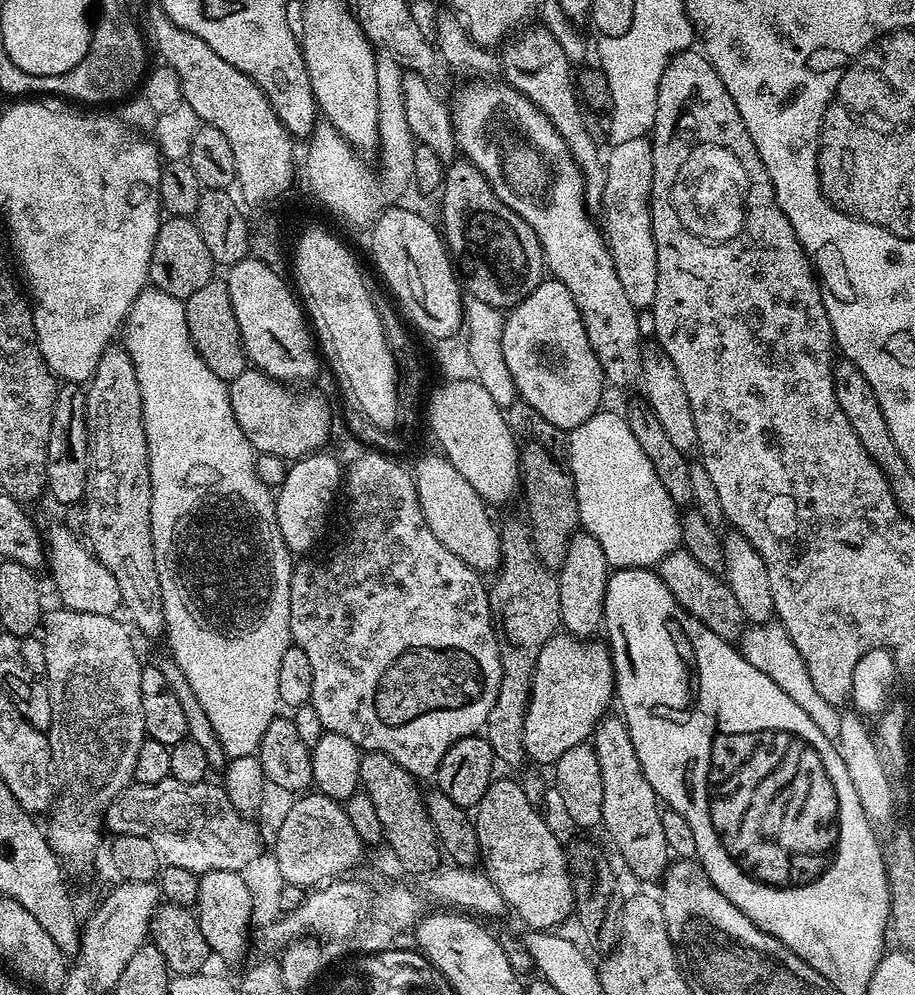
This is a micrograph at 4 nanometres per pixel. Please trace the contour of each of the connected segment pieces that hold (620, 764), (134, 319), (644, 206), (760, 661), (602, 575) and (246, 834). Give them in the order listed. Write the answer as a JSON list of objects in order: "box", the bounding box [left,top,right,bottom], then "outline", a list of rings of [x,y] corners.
[{"box":[594,715,670,881],"outline":[[[615,715],[605,716],[594,733],[598,766],[602,766],[602,828],[608,831],[613,846],[638,879],[659,881],[670,863],[670,849],[660,817],[662,804],[650,782],[646,782],[628,727]]]},{"box":[122,286,294,758],"outline":[[[148,286],[138,294],[134,306],[128,311],[128,318],[122,329],[122,347],[128,351],[128,357],[134,362],[134,370],[138,374],[138,386],[142,396],[142,414],[144,429],[148,443],[150,458],[150,482],[152,497],[150,498],[150,522],[154,538],[154,558],[158,566],[158,582],[162,586],[162,606],[164,607],[164,630],[170,655],[186,674],[191,689],[198,696],[206,715],[214,726],[214,733],[221,742],[222,750],[228,758],[236,756],[255,756],[259,753],[262,736],[266,734],[266,726],[281,711],[278,698],[278,666],[282,662],[282,654],[292,644],[290,630],[290,582],[294,567],[294,553],[286,546],[286,538],[282,538],[282,530],[278,528],[276,513],[276,497],[273,489],[268,488],[256,473],[255,448],[242,434],[242,426],[238,426],[238,418],[234,418],[234,410],[230,406],[228,384],[202,362],[196,352],[194,342],[190,338],[190,330],[186,326],[184,301],[166,294],[162,290]]]},{"box":[600,138,658,310],"outline":[[[641,138],[611,145],[607,150],[604,165],[606,184],[600,203],[604,212],[602,232],[626,298],[630,298],[636,309],[648,310],[658,290],[658,258],[652,233],[652,142],[651,139]]]},{"box":[738,622,841,742],"outline":[[[776,622],[769,623],[767,626],[745,627],[738,644],[744,657],[750,662],[750,666],[758,666],[758,670],[762,670],[762,674],[766,674],[766,678],[770,678],[770,682],[778,686],[778,690],[790,694],[790,698],[794,698],[794,702],[798,702],[798,706],[802,706],[802,710],[810,714],[814,726],[818,726],[818,730],[822,730],[822,734],[826,734],[828,740],[833,742],[838,740],[841,709],[837,705],[826,702],[826,698],[822,698],[822,694],[814,690],[810,670],[806,670],[806,662],[802,654],[798,654],[798,646],[794,646],[785,628],[781,628]]]},{"box":[558,530,610,638],"outline":[[[583,530],[572,535],[566,550],[566,562],[558,569],[558,602],[560,603],[560,623],[567,635],[577,638],[592,638],[601,631],[604,623],[604,599],[610,575],[610,565],[598,538]]]},{"box":[102,778,262,874],"outline":[[[171,778],[157,784],[138,784],[118,793],[102,813],[102,824],[116,836],[138,834],[147,838],[154,850],[158,850],[161,861],[165,865],[180,866],[197,874],[213,872],[214,870],[230,870],[243,873],[250,864],[254,863],[262,852],[262,836],[259,828],[245,813],[240,812],[231,804],[230,798],[219,783],[205,782],[191,784],[178,782]]]}]

